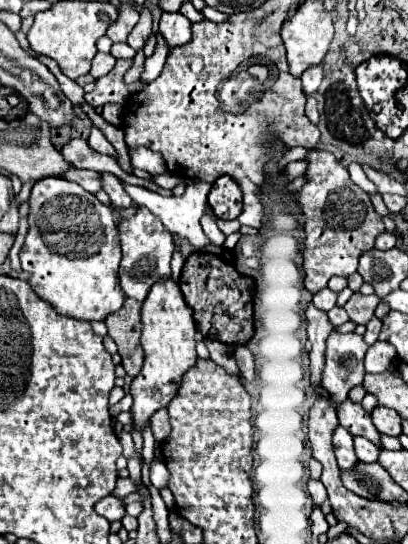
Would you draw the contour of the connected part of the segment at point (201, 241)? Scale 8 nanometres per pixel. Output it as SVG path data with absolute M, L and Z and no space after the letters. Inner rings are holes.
M187 180L187 188L185 188L185 194L183 194L183 196L161 196L161 194L157 194L157 192L145 188L145 186L133 186L133 184L125 184L125 182L123 182L123 188L127 190L127 194L131 196L131 200L133 200L135 206L149 208L155 216L159 216L159 220L163 222L163 226L165 226L169 232L175 232L175 234L179 234L181 238L191 240L191 244L197 246L199 250L209 244L207 236L205 236L203 230L201 230L199 220L201 220L201 216L203 216L203 212L205 212L207 194L209 194L209 190L211 190L211 184L207 184L207 182L203 182L203 180Z

